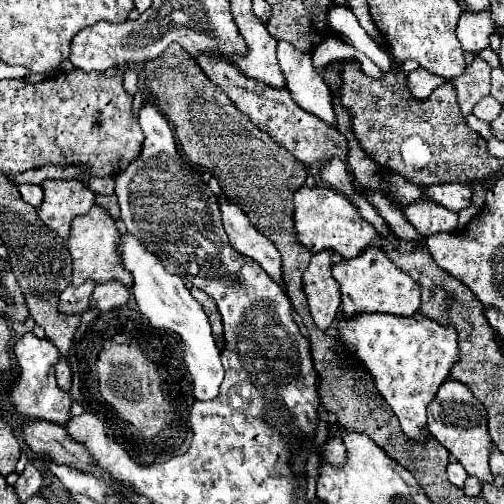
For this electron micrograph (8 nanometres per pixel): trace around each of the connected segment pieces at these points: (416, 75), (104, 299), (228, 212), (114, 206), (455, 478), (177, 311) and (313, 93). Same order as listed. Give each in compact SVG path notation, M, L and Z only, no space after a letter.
M422 68L406 74L406 86L414 98L428 98L432 94L432 90L438 88L440 84L444 84L444 80L440 76L430 74Z
M110 280L110 282L102 282L96 286L90 304L92 308L100 308L100 310L112 310L116 306L122 306L128 302L132 294L130 286L122 286L120 280Z
M220 200L220 212L222 212L222 224L226 228L226 234L230 238L230 244L244 256L256 260L268 276L286 290L282 280L282 258L276 246L260 234L246 218L246 214L232 202Z
M96 196L96 204L108 208L108 212L112 214L112 218L120 218L120 208L118 208L118 198L112 196Z
M454 462L454 464L448 464L448 480L454 484L454 486L464 486L464 480L466 480L466 470L462 468L462 464Z
M122 234L122 244L120 244L122 260L126 270L134 276L134 298L138 304L138 310L150 320L154 328L170 330L176 332L182 340L182 352L184 352L184 364L188 372L192 374L194 382L194 396L196 400L212 400L218 396L218 388L224 378L224 368L221 362L221 350L218 348L212 332L210 332L210 322L208 316L204 314L202 306L194 302L190 290L182 282L180 276L174 276L164 270L164 266L150 254L138 238L130 234Z
M278 42L278 62L286 76L286 88L292 100L306 112L318 116L326 124L334 126L332 96L322 76L312 66L312 52L302 52L288 42Z

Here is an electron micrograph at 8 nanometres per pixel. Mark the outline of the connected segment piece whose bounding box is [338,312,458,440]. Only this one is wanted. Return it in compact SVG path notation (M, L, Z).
M416 312L414 316L392 316L392 314L358 314L352 320L340 322L338 326L340 338L346 344L346 350L356 354L360 364L370 372L372 378L376 378L376 388L384 396L384 400L390 404L394 414L400 420L400 426L408 438L414 440L424 440L422 428L426 426L426 406L434 400L440 384L450 378L450 366L458 360L458 342L456 342L456 332L454 328L444 328L438 322L422 316Z

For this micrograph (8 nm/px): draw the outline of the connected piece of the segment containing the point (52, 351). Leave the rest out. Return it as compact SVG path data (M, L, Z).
M28 332L16 342L14 356L16 356L20 376L10 390L10 400L14 402L18 412L28 418L42 418L42 420L50 420L64 426L70 420L68 410L70 410L72 398L70 394L62 394L54 378L54 368L60 360L60 350L48 338L38 338L36 334Z

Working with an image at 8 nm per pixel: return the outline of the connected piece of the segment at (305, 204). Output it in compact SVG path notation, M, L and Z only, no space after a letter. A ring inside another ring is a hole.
M302 186L294 194L294 226L298 232L300 244L304 244L310 252L322 252L322 250L334 250L342 258L354 258L362 254L378 236L374 226L366 222L360 214L358 208L340 192L334 188L324 188L324 186Z

